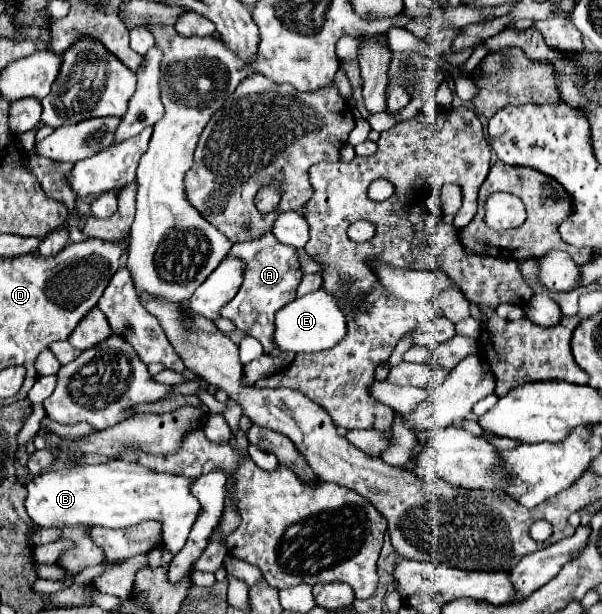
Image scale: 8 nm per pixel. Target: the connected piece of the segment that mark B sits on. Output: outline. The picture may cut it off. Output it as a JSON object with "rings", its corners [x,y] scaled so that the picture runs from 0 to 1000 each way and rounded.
{"rings":[[[186,751],[176,757],[100,761],[73,767],[43,787],[47,806],[40,826],[50,845],[66,858],[120,858],[166,855],[179,862],[206,862],[243,845],[269,852],[272,888],[296,904],[312,878],[322,845],[329,842],[329,816],[316,803],[319,780],[302,774],[259,770],[226,754]]]}

